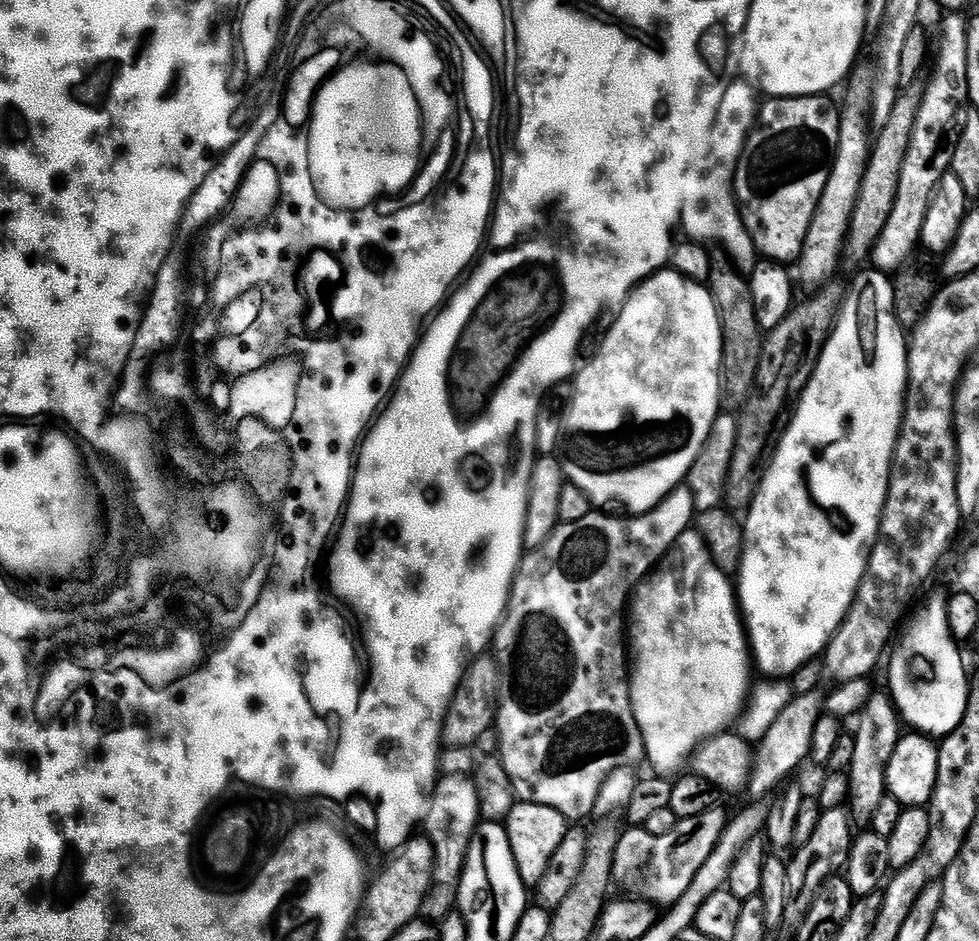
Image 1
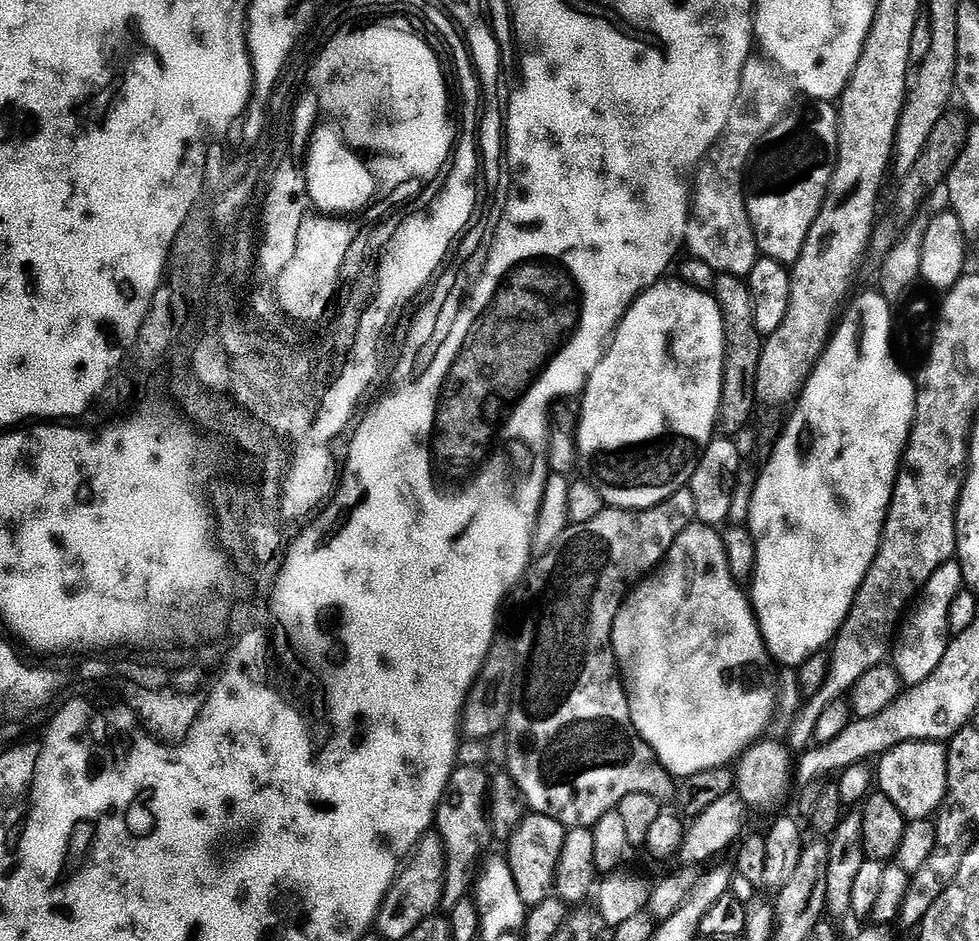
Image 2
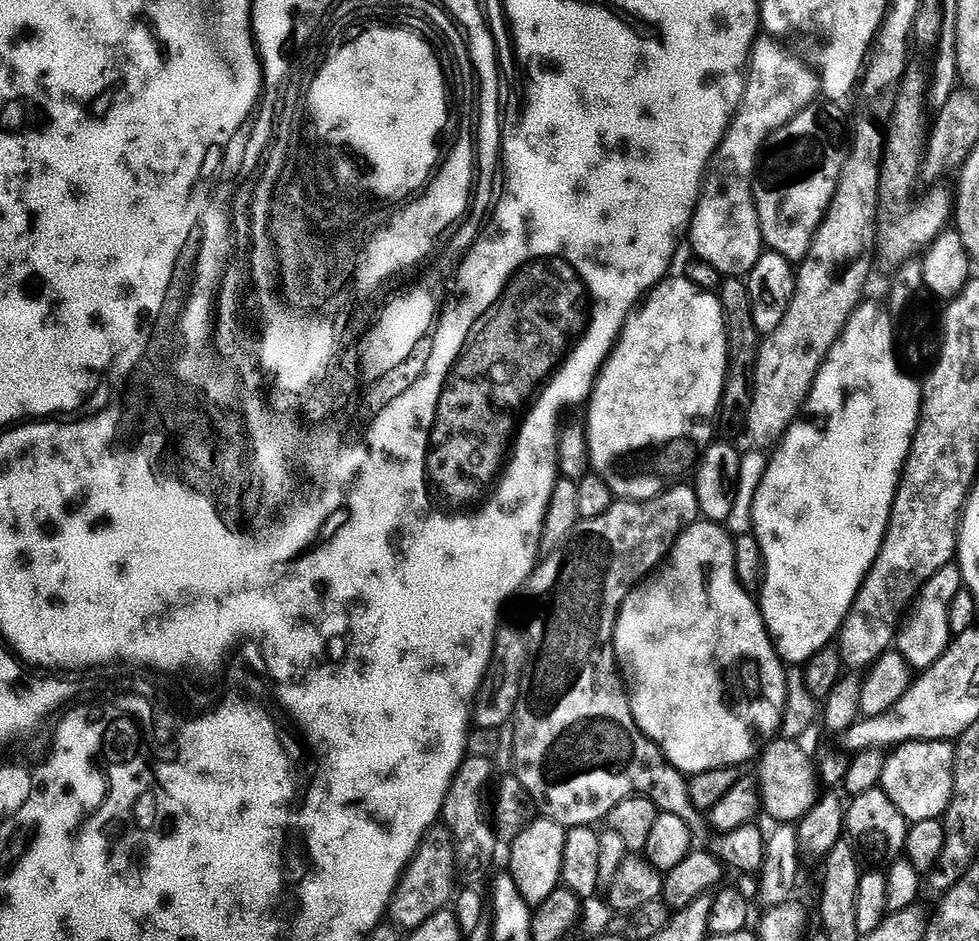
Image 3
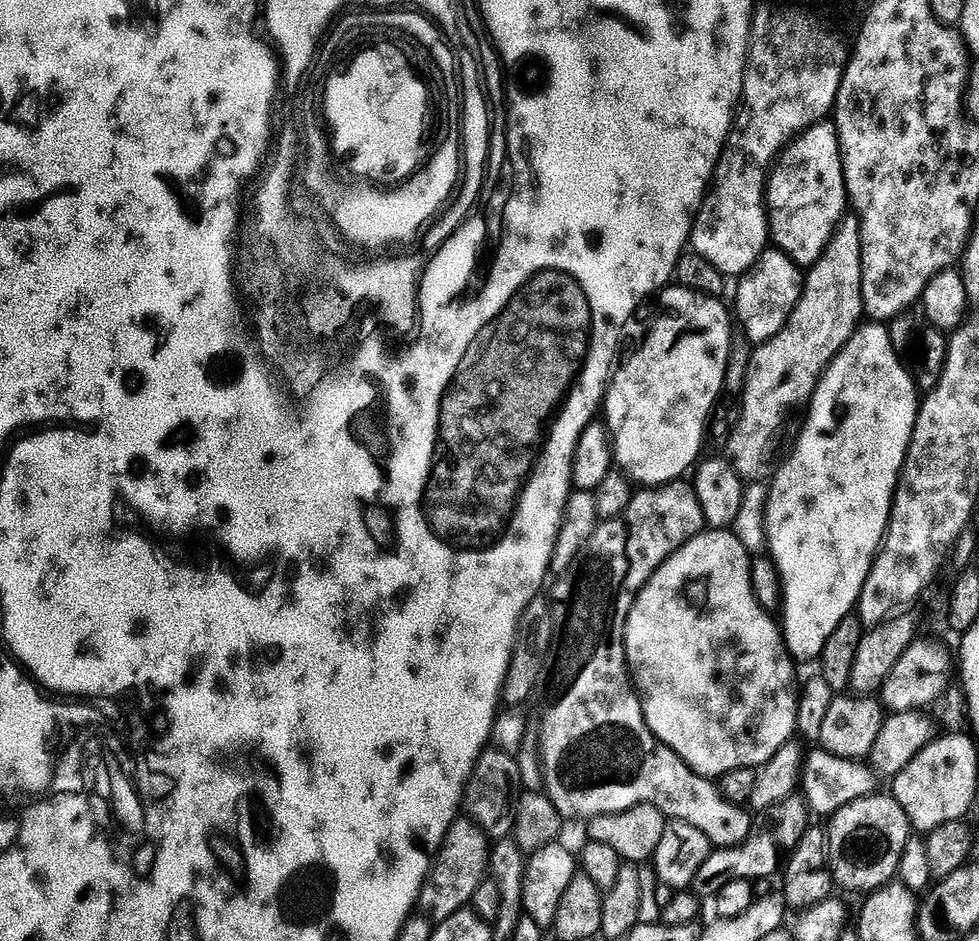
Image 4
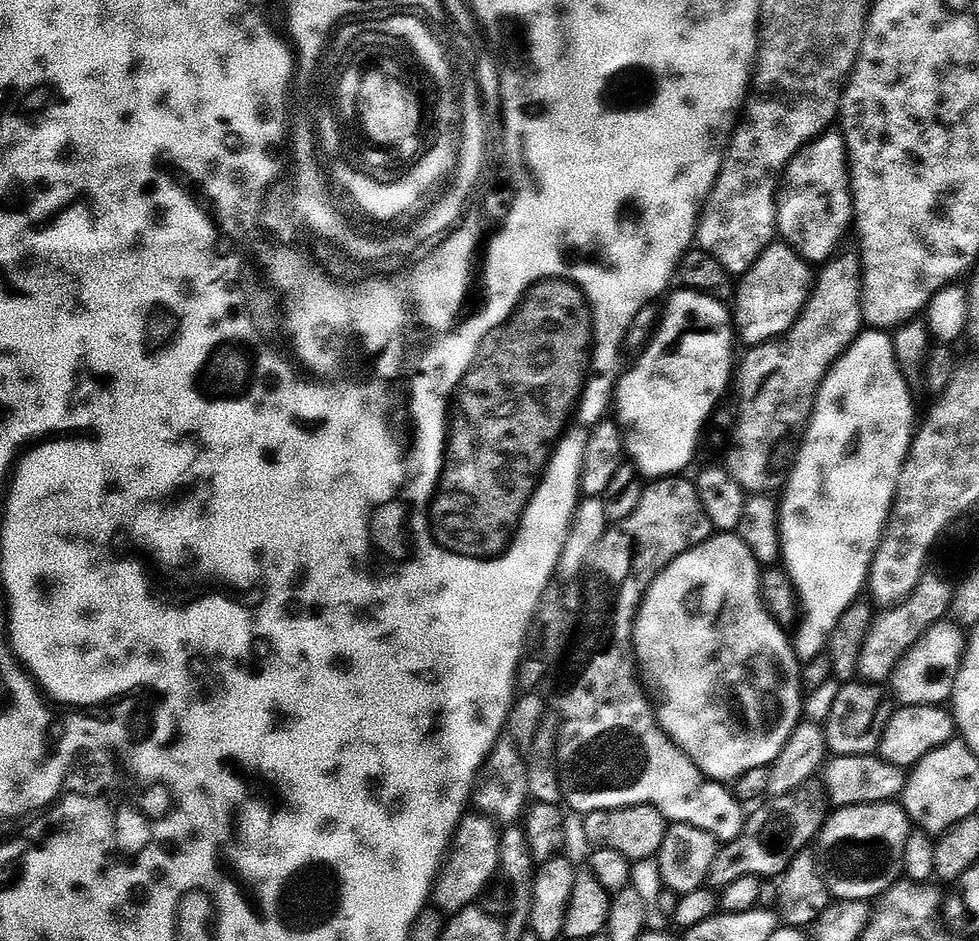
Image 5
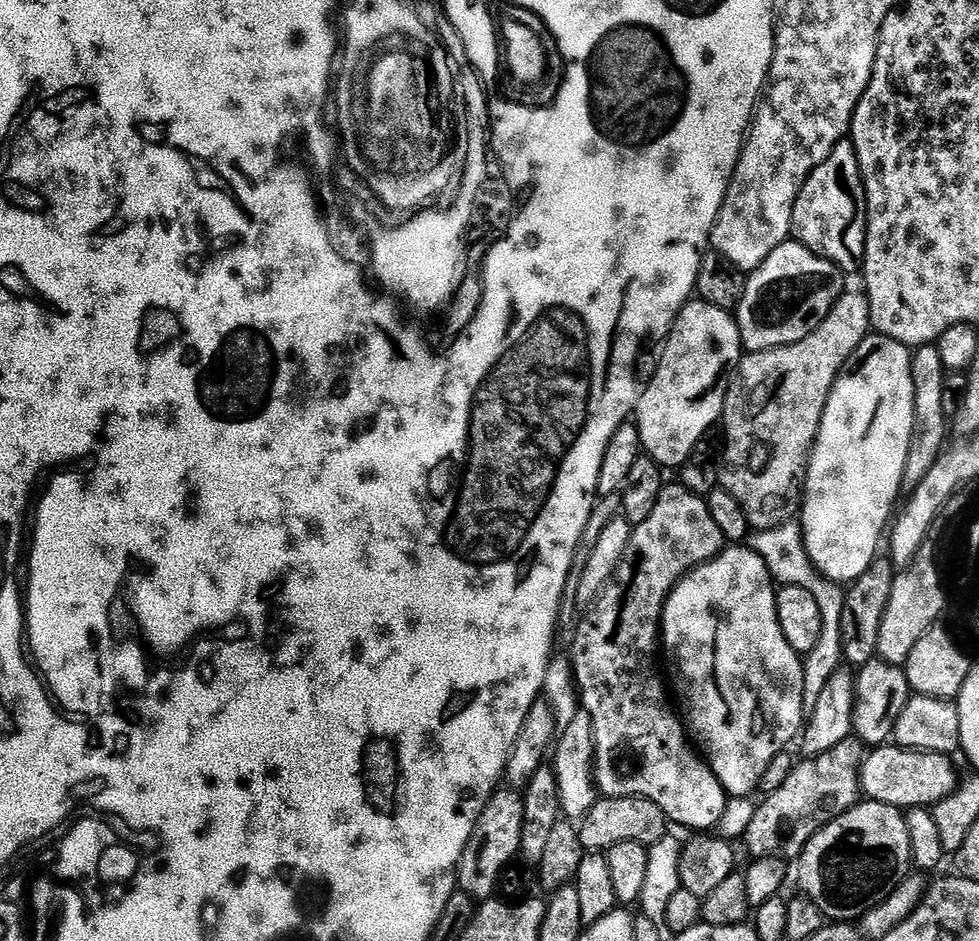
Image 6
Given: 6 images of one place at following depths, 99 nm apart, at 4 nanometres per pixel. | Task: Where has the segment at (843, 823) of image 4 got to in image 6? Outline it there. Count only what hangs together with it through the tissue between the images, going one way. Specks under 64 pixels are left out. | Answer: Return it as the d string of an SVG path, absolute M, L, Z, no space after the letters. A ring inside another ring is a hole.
M877 800L858 802L855 807L834 818L821 832L810 838L798 857L799 864L800 888L804 891L801 893L818 908L825 921L837 920L840 924L847 920L858 922L868 911L874 910L892 894L899 892L908 880L908 871L913 871L910 833L905 813L889 804L880 804Z

